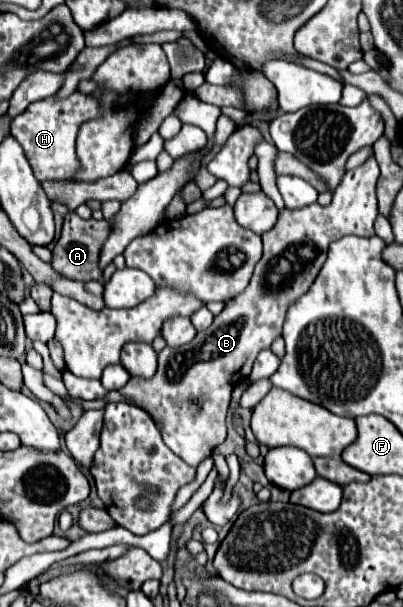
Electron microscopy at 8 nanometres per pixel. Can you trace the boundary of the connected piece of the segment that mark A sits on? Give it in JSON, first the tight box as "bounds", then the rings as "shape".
{"bounds":[52,213,112,281],"shape":[[[70,213],[66,215],[64,219],[64,227],[62,227],[62,235],[60,239],[56,241],[54,245],[54,251],[52,251],[52,267],[66,275],[66,277],[72,277],[76,281],[100,281],[102,279],[102,271],[98,267],[98,261],[100,261],[100,251],[102,251],[102,245],[106,241],[106,237],[112,233],[112,223],[102,219],[102,221],[96,221],[96,219],[80,219],[76,213]]]}

